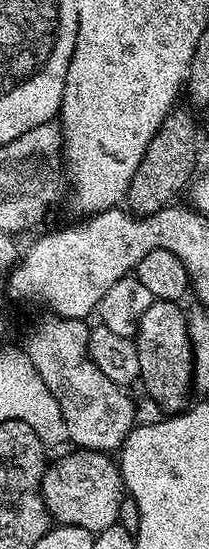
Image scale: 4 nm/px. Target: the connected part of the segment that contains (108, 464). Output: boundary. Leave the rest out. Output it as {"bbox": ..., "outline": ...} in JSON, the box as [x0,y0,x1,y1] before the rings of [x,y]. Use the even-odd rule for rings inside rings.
{"bbox":[41,449,125,533],"outline":[[[71,449],[68,455],[63,455],[59,460],[52,462],[43,473],[41,480],[43,500],[47,511],[51,514],[56,524],[64,527],[80,527],[92,533],[98,533],[109,529],[109,525],[118,523],[118,510],[125,498],[123,474],[119,472],[118,462],[110,454],[102,451],[85,451]]]}

